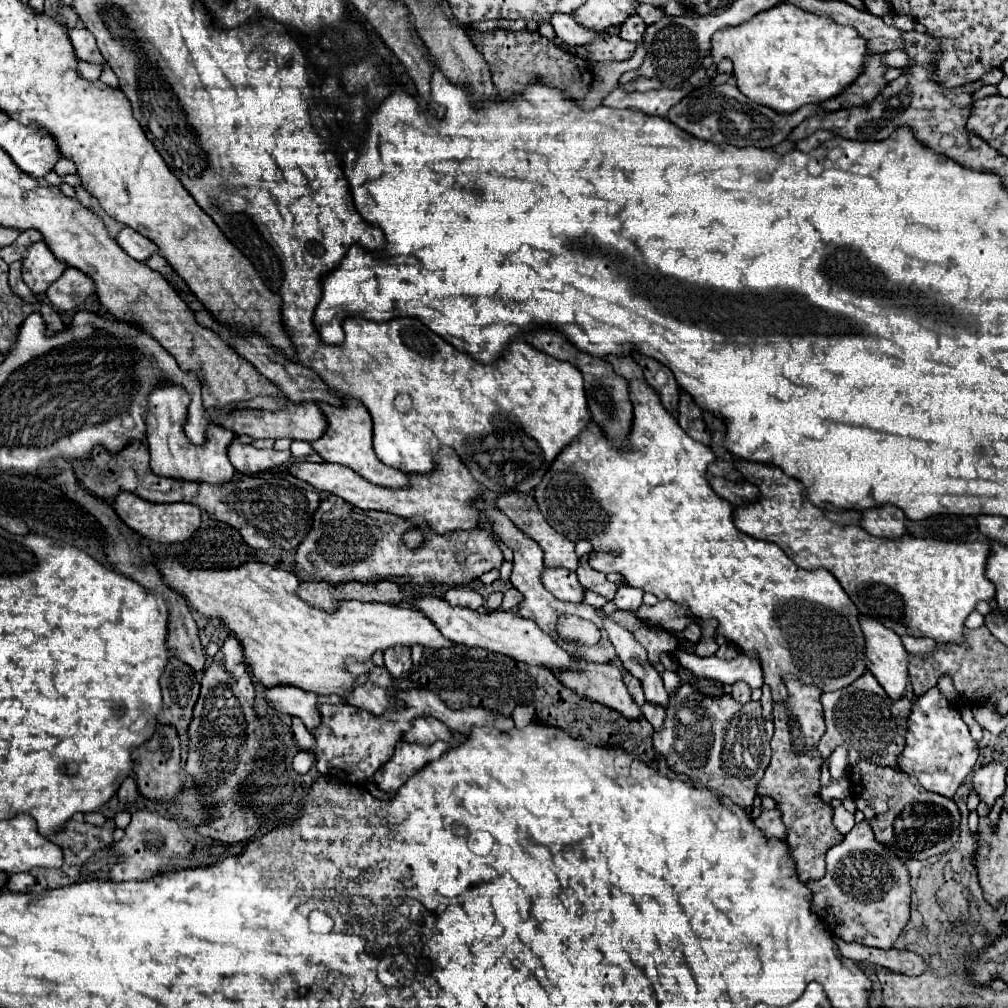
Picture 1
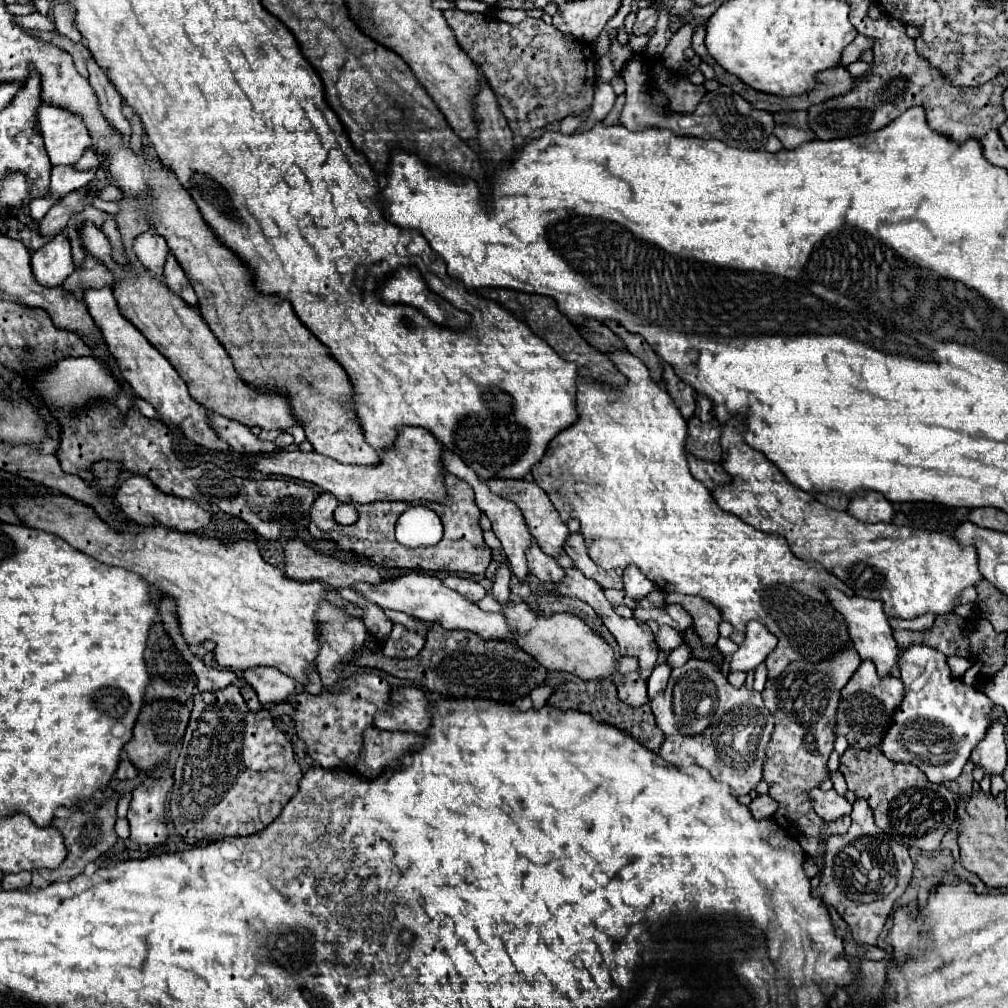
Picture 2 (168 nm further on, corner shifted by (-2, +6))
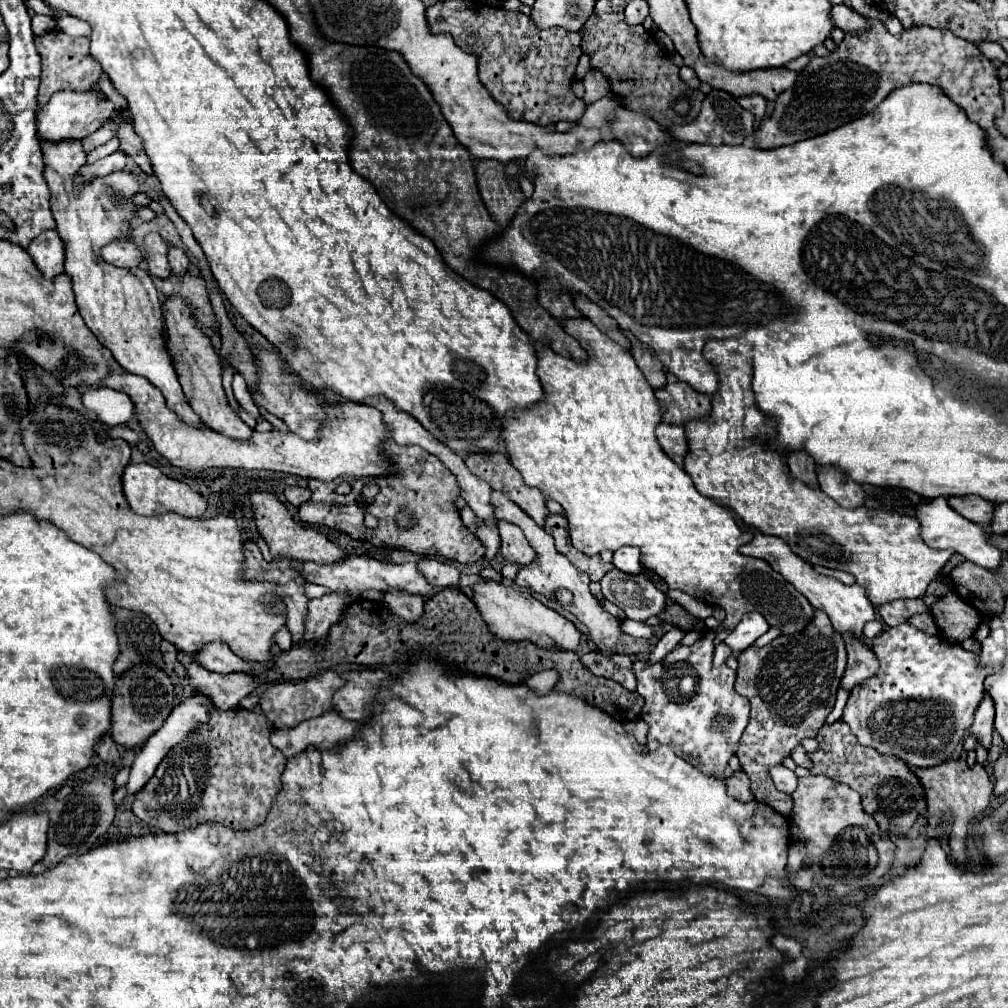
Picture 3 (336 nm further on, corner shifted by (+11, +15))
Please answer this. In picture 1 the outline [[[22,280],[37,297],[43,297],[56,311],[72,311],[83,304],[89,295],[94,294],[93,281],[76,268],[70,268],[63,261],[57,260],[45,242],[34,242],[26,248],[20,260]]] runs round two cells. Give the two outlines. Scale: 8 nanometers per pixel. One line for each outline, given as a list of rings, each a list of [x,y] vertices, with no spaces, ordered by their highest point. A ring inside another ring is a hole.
[[[43,241],[30,244],[20,264],[23,282],[37,297],[43,297],[49,285],[68,268],[63,261],[55,258]]]
[[[66,268],[44,292],[44,298],[56,311],[72,311],[94,294],[93,281],[76,268]]]

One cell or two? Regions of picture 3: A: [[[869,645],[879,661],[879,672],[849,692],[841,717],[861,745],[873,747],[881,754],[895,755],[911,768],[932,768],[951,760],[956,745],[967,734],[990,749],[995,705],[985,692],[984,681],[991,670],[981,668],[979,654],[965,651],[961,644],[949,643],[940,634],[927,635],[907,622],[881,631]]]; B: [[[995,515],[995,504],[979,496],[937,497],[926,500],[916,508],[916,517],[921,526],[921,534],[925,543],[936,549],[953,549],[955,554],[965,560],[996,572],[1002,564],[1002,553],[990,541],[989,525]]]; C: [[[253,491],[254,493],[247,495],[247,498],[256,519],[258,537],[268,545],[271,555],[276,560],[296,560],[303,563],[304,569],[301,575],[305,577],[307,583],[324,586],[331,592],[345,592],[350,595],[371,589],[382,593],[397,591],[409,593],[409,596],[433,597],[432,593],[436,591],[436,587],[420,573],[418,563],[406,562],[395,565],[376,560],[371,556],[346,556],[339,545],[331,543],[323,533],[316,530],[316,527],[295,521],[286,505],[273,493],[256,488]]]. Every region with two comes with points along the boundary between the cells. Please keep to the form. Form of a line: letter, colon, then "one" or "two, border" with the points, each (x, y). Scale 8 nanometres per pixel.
A: two, border (985, 692), (975, 708), (971, 723), (966, 729), (967, 733)
B: two, border (947, 498), (947, 503), (958, 513), (982, 525), (987, 530)
C: two, border (347, 556), (341, 562), (331, 564), (320, 564), (312, 561), (305, 561), (303, 563)

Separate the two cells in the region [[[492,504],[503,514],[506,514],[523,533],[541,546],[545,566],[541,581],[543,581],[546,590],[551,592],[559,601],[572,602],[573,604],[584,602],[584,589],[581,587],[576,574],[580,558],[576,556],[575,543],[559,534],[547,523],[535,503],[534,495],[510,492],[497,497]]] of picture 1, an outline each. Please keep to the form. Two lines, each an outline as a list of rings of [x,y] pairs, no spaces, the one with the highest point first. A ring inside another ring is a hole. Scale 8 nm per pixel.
[[[510,492],[502,494],[496,498],[496,501],[492,503],[499,511],[506,514],[511,522],[515,523],[523,533],[529,538],[532,538],[541,546],[544,555],[545,568],[566,568],[571,572],[576,572],[580,558],[575,553],[575,543],[571,542],[562,534],[559,534],[549,523],[545,520],[543,514],[541,514],[537,504],[535,503],[534,495],[519,494],[516,492]]]
[[[545,568],[541,581],[546,590],[559,601],[573,604],[584,602],[584,589],[579,583],[576,572],[566,568]]]

